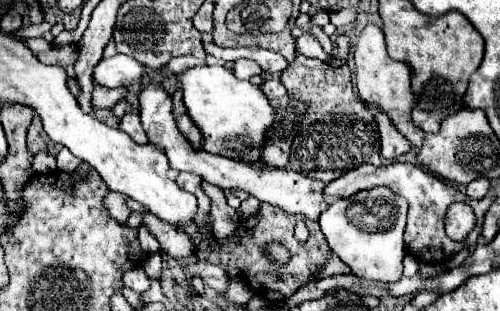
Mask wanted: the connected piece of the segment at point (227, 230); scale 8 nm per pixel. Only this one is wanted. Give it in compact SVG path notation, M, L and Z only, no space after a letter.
M202 180L201 187L207 191L207 195L213 201L213 205L211 205L213 239L217 241L217 245L223 245L223 243L227 243L229 235L233 235L233 229L237 229L237 221L239 221L237 211L227 205L223 189L219 189L205 180Z

